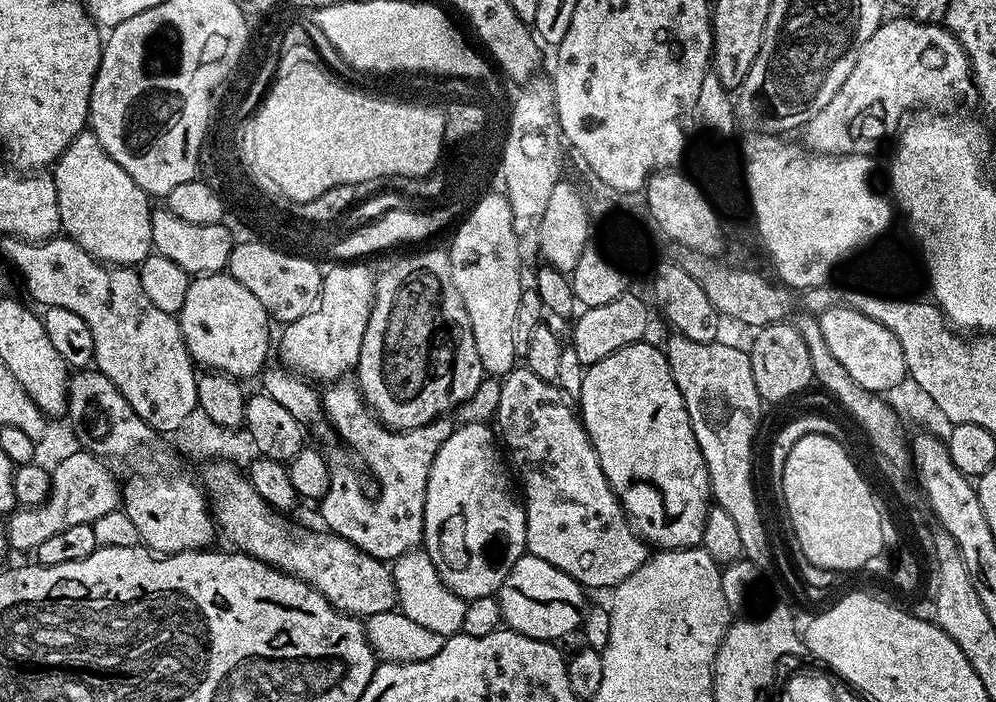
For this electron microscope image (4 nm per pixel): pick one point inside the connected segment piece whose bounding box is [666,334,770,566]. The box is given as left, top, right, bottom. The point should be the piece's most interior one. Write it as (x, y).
(716, 381)

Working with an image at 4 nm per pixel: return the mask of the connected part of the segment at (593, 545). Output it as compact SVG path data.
M526 366L513 368L500 380L500 397L494 424L498 429L503 451L510 464L512 459L511 467L514 472L516 467L520 484L524 487L522 503L526 514L527 555L542 558L542 562L550 562L550 566L570 574L570 578L574 578L588 590L611 590L630 578L630 574L634 574L634 570L638 570L638 566L648 560L649 545L632 529L606 474L602 474L598 454L590 442L588 431L584 429L584 421L556 384L551 380L538 378L538 374L534 374Z

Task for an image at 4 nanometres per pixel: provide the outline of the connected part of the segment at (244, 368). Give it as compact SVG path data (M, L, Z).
M224 272L198 276L191 281L178 319L188 353L201 369L219 370L229 376L245 378L256 371L257 375L269 363L268 311L250 290L246 290L246 286L242 286L242 282Z

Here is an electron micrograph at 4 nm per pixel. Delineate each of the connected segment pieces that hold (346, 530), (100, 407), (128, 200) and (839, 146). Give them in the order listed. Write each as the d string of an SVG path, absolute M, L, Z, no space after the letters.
M341 378L327 385L322 392L322 412L332 423L340 440L368 467L376 479L380 493L371 500L348 468L331 469L326 494L318 501L323 527L333 536L350 541L356 548L376 560L391 562L412 548L421 547L424 538L423 512L426 504L427 479L431 463L439 448L454 429L451 419L431 420L426 426L396 432L387 428L368 411L368 404L359 387L351 379Z
M76 370L71 373L68 382L68 410L66 420L72 423L72 432L81 449L104 461L108 469L122 482L122 511L134 522L140 535L140 544L153 554L173 556L179 552L208 550L218 540L215 519L206 503L205 493L199 483L191 484L184 477L184 468L180 465L181 453L167 444L165 437L156 432L122 398L122 394L99 370Z
M85 130L74 137L72 145L60 155L54 165L54 179L58 190L58 210L63 235L82 246L86 254L109 266L139 266L153 254L154 208L153 205L148 205L150 197L136 185L130 174L126 174L126 170L122 170L122 166L118 166L118 162L114 162L114 158L110 158L110 154L106 154L102 142L98 142L92 131Z
M888 18L878 30L874 30L870 42L862 46L858 62L854 70L850 70L850 78L842 82L842 90L838 90L838 94L830 98L830 103L822 106L822 110L818 110L818 114L814 114L814 118L810 118L810 122L804 125L802 144L809 153L821 156L872 156L887 136L897 135L902 121L913 110L928 109L940 114L952 114L955 108L968 108L971 104L975 105L977 100L968 56L947 28L939 23L923 24L913 18Z

